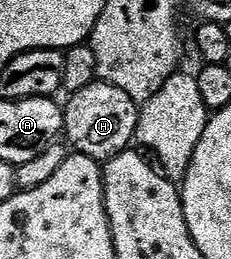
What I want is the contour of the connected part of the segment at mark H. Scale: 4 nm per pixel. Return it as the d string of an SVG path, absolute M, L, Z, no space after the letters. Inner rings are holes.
M96 81L85 85L85 89L70 92L68 99L71 100L63 107L63 135L71 147L75 146L72 148L78 154L106 161L136 142L135 130L141 107L129 97L129 93L125 93L125 89L117 89L117 85L109 81Z

